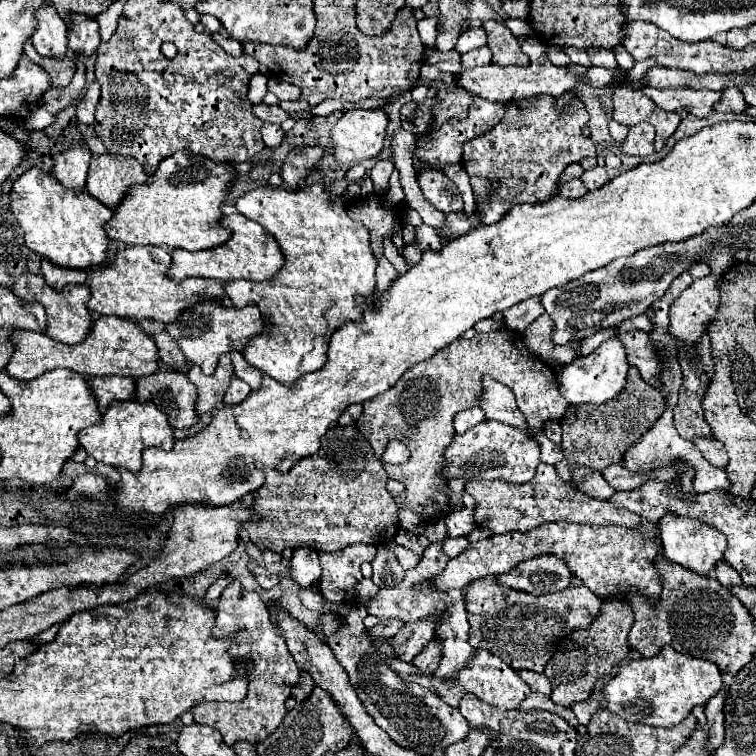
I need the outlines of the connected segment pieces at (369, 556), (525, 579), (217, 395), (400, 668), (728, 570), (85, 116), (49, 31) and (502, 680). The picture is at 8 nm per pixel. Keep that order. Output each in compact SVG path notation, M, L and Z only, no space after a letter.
M351 544L339 552L321 554L321 596L329 602L353 602L355 584L363 580L361 564L373 560L377 548L373 544Z
M531 558L529 562L521 562L509 574L501 574L495 580L503 588L541 596L565 590L569 586L571 574L561 558Z
M223 354L219 358L219 366L215 370L215 374L211 376L205 376L199 366L193 366L189 370L189 380L197 386L197 412L209 412L213 408L219 408L221 402L223 402L223 394L227 392L233 376L235 376L235 370L233 370L233 364L231 364L231 356L229 354Z
M389 658L386 663L391 667L396 673L407 673L407 674L418 674L419 669L413 664L407 664L406 662L400 661L397 658Z
M719 560L717 566L715 566L715 578L725 586L725 588L731 588L735 584L741 584L741 574L737 574L737 570L727 564L725 560Z
M95 80L95 82L87 88L87 92L83 94L83 98L77 102L77 106L75 106L75 116L77 116L77 122L79 122L79 124L91 126L91 124L95 122L93 114L95 114L97 100L99 100L99 82Z
M43 6L37 12L37 32L31 42L41 56L47 58L65 58L67 56L67 26L61 22L61 16L53 6Z
M475 650L475 654L467 660L467 666L459 672L455 672L449 680L443 680L443 678L437 678L437 676L431 676L431 682L433 682L433 688L435 688L435 694L445 700L449 706L459 706L461 698L465 694L475 694L479 700L487 702L487 704L493 704L493 706L499 706L499 708L505 708L505 710L515 710L529 694L529 686L519 678L519 674L505 666L505 662L499 662L497 656L489 654L487 650Z

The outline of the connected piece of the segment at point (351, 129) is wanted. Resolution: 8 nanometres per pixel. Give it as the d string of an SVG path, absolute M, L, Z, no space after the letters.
M349 110L331 130L333 156L339 162L361 162L381 154L389 116L383 110Z

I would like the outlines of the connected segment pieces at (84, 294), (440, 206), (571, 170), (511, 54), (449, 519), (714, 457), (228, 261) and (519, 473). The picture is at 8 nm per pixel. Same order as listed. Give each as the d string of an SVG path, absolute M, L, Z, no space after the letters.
M69 284L65 290L47 290L41 296L47 310L47 336L65 344L79 344L87 338L93 316L87 310L89 288L85 284Z
M427 170L417 174L417 182L423 190L423 196L441 212L461 212L463 210L463 200L459 188L443 174L437 170Z
M581 164L567 166L567 168L563 170L561 178L559 178L559 186L563 186L565 182L569 182L569 180L573 180L573 178L581 178L581 174L583 174L583 170L581 170Z
M489 20L483 24L483 28L487 30L487 46L493 52L493 64L497 66L527 66L529 64L529 56L525 56L521 52L519 40L511 34L511 30L507 26L503 26L497 20Z
M463 508L463 510L453 510L445 516L445 524L449 526L451 536L467 536L473 530L473 510Z
M711 436L711 438L699 438L697 442L693 442L697 450L701 450L701 454L717 468L727 466L727 454L725 448Z
M243 214L225 216L221 224L231 230L231 238L227 240L227 244L201 252L173 250L171 252L173 266L169 268L169 278L173 278L175 282L181 282L185 278L217 278L223 282L231 282L231 280L263 282L263 280L271 280L281 270L281 266L285 264L285 256L277 240L263 226L245 218Z
M481 422L467 430L465 434L457 434L445 450L445 458L449 466L445 466L445 476L449 478L485 478L485 480L505 480L515 484L525 484L535 476L535 468L539 460L539 446L533 442L523 430L501 424L501 422Z

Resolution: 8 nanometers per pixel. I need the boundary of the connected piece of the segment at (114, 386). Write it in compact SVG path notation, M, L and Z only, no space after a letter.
M123 376L91 378L89 384L93 386L93 392L101 410L105 410L111 402L125 402L135 398L135 388L137 388L135 378L123 378Z

